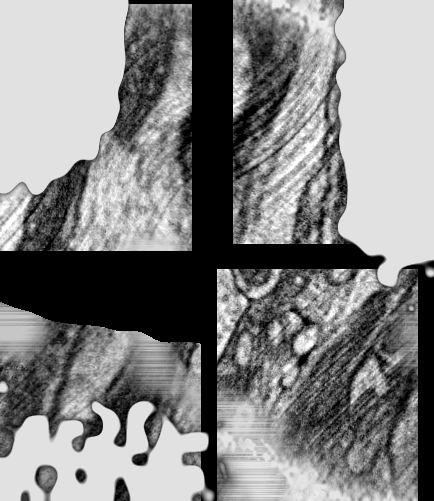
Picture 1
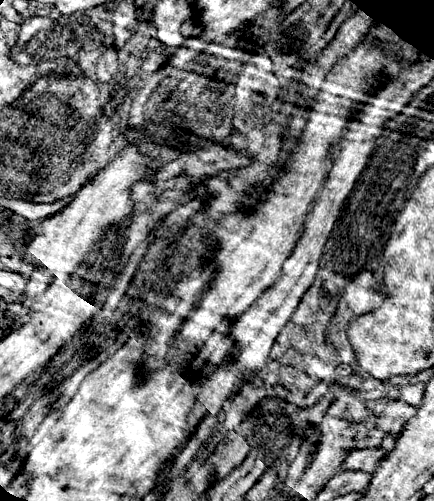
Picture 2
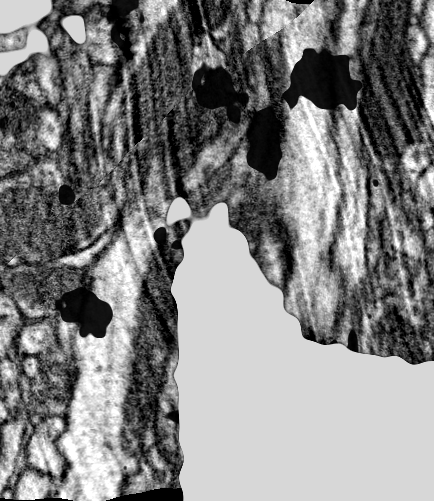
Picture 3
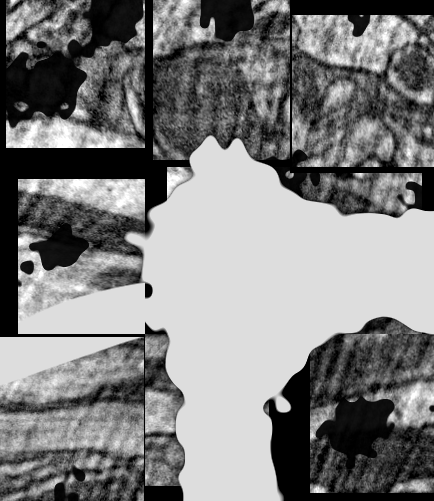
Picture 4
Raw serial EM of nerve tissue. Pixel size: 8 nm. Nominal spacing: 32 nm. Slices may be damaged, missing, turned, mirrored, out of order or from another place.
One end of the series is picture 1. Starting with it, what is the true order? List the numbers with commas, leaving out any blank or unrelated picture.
1, 4, 2, 3

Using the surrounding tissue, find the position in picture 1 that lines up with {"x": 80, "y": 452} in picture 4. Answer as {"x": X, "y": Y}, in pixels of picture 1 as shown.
{"x": 303, "y": 202}

